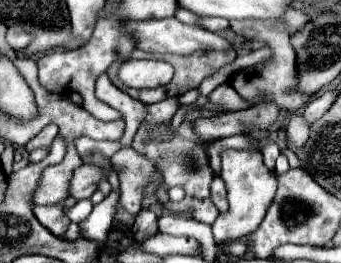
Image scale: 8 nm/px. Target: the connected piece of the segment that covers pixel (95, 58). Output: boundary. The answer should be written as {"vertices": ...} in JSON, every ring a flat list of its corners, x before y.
{"vertices":[[97,20,95,32,85,46,77,50,53,50,38,60,38,81,49,92,59,92,59,94,79,92,83,96,83,108,99,120,119,120,121,114,115,112,111,106,101,102,97,104,95,80,99,74,105,74,113,62,121,58,129,58,133,50,135,50,135,40,131,32,123,28,121,20]]}

